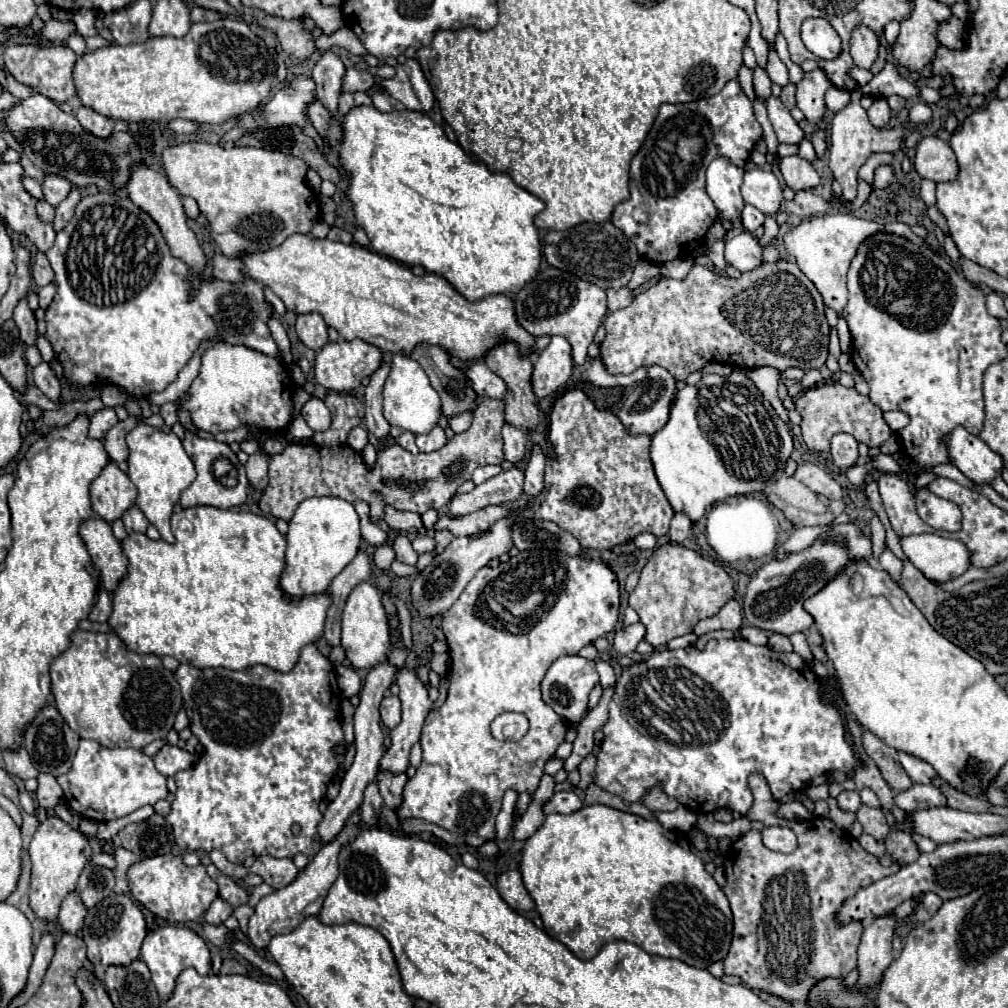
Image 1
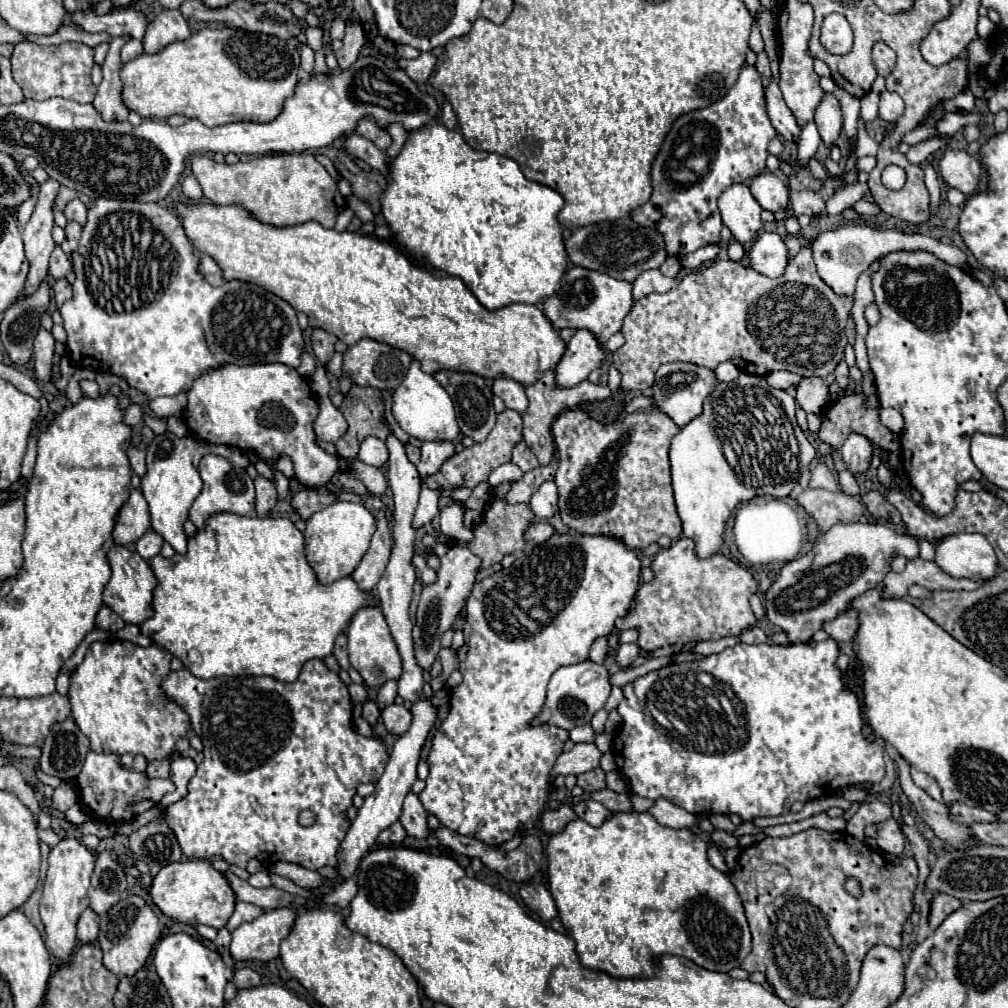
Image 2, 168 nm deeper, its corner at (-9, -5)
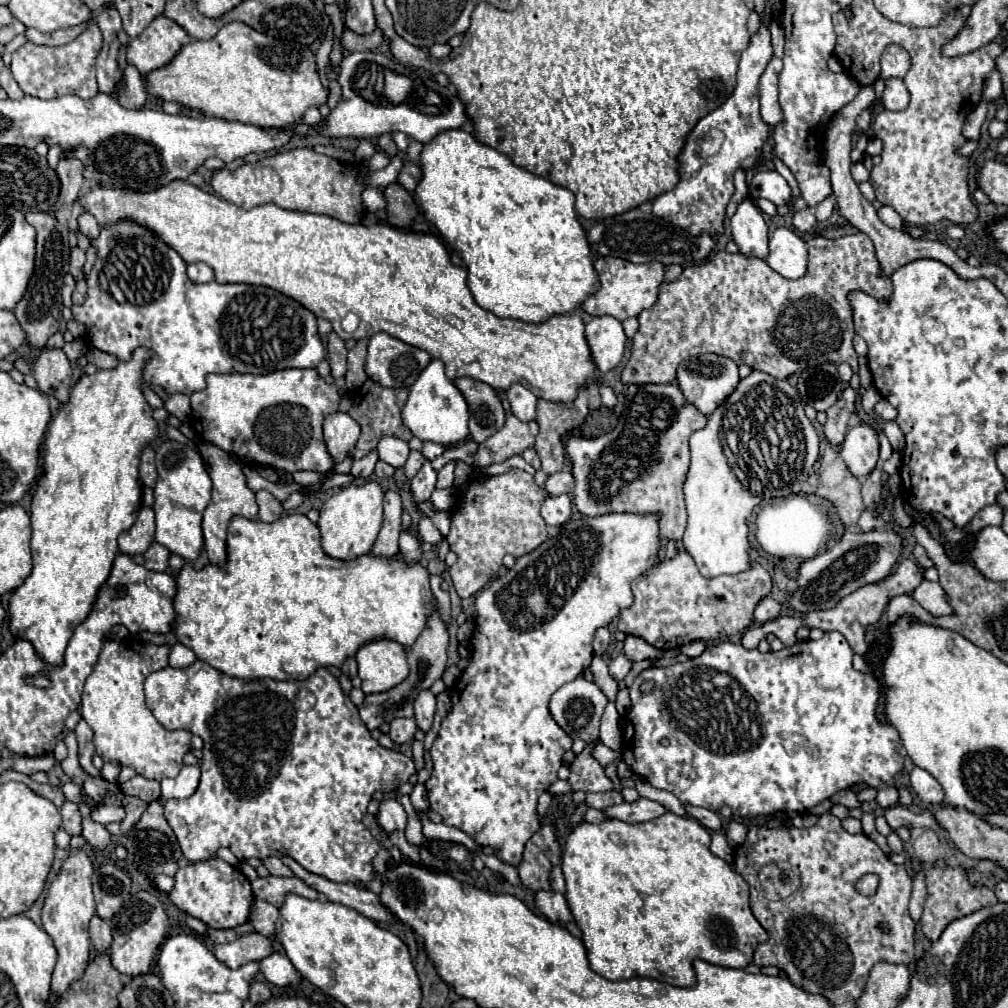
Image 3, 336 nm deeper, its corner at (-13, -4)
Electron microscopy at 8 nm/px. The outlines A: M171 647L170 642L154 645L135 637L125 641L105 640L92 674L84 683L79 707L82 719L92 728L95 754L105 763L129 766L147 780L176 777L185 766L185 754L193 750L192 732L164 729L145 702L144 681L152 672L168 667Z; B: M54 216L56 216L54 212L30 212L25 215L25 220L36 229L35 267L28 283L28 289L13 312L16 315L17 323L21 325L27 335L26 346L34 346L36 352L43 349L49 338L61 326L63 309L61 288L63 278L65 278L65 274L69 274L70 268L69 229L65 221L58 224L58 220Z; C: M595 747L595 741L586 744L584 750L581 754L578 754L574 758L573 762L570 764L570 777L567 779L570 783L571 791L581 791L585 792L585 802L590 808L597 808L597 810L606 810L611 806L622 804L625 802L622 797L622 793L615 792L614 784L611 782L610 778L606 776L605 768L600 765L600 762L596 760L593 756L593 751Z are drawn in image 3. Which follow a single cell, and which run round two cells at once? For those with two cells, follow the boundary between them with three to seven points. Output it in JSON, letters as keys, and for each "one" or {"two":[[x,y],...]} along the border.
{"A":"one","B":"one","C":{"two":[[613,790],[599,791],[586,793]]}}

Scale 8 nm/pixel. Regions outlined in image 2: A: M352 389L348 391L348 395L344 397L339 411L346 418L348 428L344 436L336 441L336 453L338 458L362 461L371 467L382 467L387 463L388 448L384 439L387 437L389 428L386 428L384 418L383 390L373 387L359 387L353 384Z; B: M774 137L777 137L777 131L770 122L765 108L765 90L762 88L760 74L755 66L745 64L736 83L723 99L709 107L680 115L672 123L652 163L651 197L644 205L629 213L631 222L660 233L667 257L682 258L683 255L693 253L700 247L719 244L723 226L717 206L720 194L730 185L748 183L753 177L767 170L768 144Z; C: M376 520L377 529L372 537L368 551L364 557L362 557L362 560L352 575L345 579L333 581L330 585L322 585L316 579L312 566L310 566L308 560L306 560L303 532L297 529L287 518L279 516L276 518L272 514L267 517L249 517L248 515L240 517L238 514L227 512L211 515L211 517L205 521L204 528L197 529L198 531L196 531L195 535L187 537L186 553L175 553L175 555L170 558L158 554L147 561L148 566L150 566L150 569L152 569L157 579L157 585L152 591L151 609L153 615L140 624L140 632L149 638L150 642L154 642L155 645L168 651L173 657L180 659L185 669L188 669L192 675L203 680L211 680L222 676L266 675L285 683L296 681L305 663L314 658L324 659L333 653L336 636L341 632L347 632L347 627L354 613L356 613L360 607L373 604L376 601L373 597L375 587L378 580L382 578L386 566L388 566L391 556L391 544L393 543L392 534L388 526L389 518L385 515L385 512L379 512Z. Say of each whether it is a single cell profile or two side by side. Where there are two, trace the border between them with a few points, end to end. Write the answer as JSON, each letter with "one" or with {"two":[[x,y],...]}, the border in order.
{"A":{"two":[[383,440],[378,436],[366,436],[359,444],[357,457]]},"B":"one","C":{"two":[[351,576],[351,579],[360,589],[372,595]]}}

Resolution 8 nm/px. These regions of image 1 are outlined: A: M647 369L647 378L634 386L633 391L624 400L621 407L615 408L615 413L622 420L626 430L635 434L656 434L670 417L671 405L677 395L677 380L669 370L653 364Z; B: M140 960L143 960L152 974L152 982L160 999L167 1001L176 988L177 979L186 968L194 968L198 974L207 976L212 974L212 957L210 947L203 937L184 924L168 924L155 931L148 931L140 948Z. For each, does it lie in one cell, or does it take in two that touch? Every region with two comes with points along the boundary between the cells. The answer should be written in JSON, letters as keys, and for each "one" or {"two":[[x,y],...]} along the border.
{"A":"one","B":"one"}

